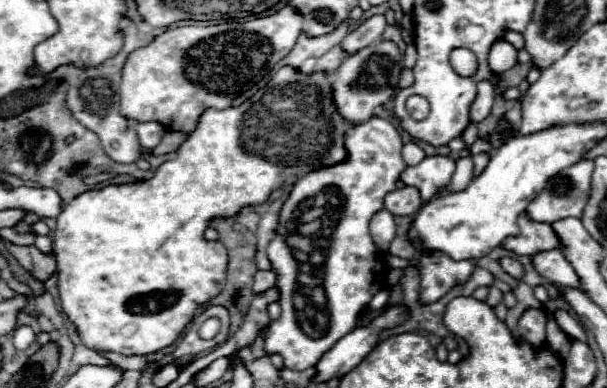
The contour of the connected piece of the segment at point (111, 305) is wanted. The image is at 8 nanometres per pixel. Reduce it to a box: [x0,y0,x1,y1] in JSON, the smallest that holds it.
[55,66,349,354]

